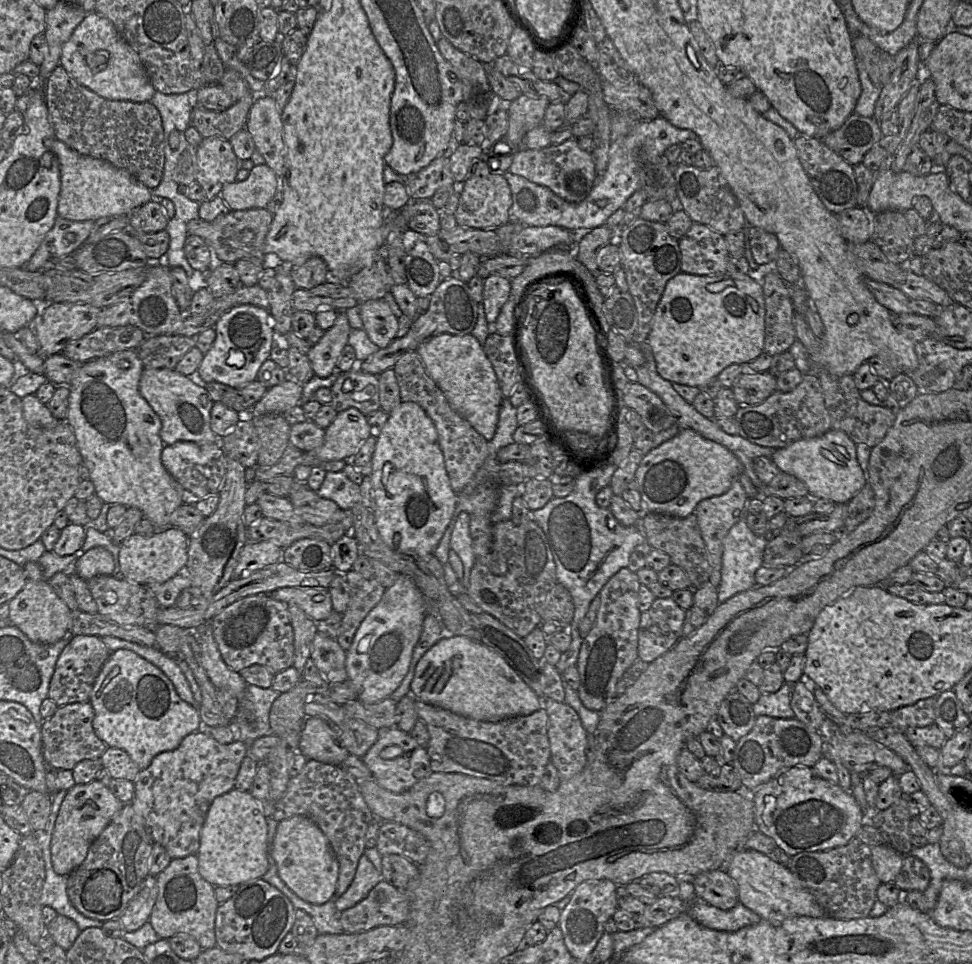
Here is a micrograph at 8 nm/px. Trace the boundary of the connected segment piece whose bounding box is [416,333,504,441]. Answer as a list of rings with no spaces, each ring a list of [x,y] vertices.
[[[442,333],[421,343],[416,352],[426,372],[441,389],[448,403],[487,441],[493,439],[499,422],[503,394],[484,347],[472,334]]]

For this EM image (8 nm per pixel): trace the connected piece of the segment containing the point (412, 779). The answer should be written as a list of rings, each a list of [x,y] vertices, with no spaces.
[[[396,726],[381,728],[378,731],[377,741],[361,759],[379,786],[394,793],[404,792],[433,772],[426,748],[420,746],[409,733]]]

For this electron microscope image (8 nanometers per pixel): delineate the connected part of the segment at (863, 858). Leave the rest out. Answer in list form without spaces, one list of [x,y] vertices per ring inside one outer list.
[[[853,837],[846,845],[825,851],[800,852],[789,858],[787,867],[814,896],[826,916],[850,920],[869,916],[881,885],[871,862],[871,847]]]

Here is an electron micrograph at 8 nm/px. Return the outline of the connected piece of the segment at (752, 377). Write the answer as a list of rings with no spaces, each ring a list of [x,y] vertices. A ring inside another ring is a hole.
[[[746,367],[736,380],[732,391],[740,406],[754,406],[763,403],[776,391],[776,379],[769,372],[756,373]]]

